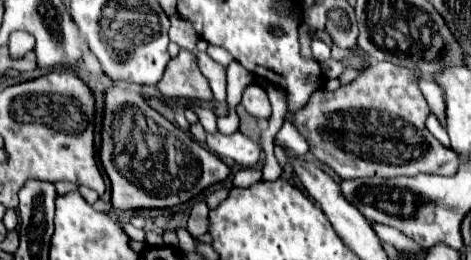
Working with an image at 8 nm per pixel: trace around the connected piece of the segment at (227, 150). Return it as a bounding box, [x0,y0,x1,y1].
[205,131,261,167]

